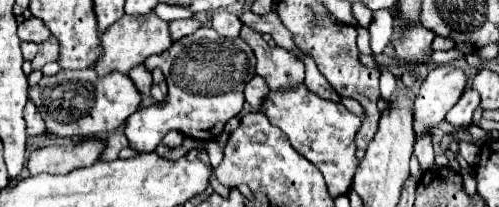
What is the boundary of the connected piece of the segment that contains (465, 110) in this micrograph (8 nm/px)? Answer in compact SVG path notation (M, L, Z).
M469 88L463 92L459 102L447 112L445 120L457 128L467 126L467 124L471 124L471 118L473 118L473 112L477 106L479 106L479 94L473 88Z

